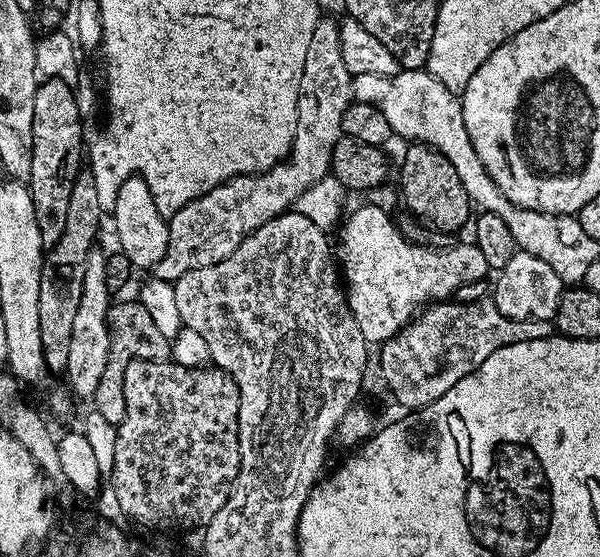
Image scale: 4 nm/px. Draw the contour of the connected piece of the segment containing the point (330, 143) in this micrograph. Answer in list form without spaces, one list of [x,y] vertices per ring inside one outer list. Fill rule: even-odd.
[[[318,19],[315,26],[315,34],[311,34],[311,43],[307,46],[307,62],[303,66],[303,80],[299,90],[299,102],[297,103],[297,133],[293,139],[293,146],[289,155],[281,163],[275,165],[267,172],[259,172],[256,176],[236,176],[219,186],[215,186],[207,194],[187,202],[183,210],[179,210],[174,216],[168,217],[169,237],[167,238],[167,254],[158,264],[154,264],[151,272],[156,279],[170,282],[183,278],[191,270],[199,270],[203,266],[215,266],[223,262],[259,226],[271,222],[275,217],[290,211],[296,205],[297,200],[307,189],[313,188],[315,182],[330,175],[333,166],[333,147],[335,142],[343,135],[343,110],[352,104],[353,77],[343,62],[343,50],[341,49],[341,29],[338,21]]]

